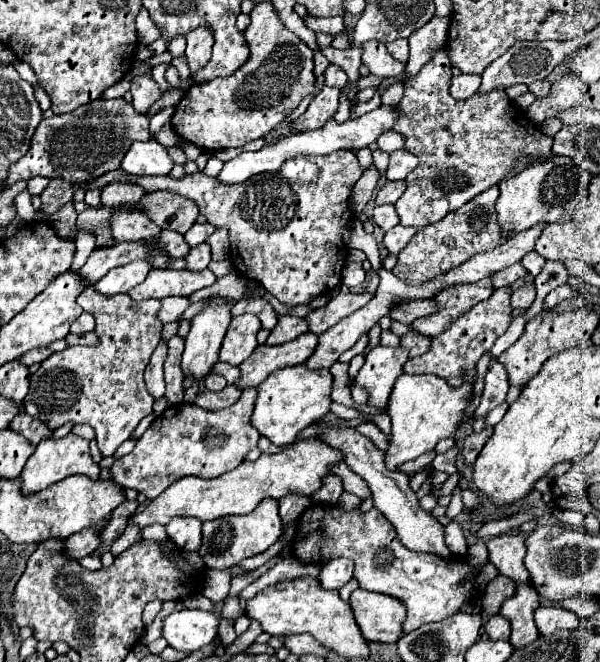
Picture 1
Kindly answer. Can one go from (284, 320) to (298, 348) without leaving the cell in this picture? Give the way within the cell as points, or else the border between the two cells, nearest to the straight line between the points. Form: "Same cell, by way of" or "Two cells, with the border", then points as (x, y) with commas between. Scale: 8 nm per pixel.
Two cells, with the border (265, 345), (277, 346), (282, 345), (283, 343), (288, 343), (289, 341), (292, 341), (293, 339), (300, 337), (303, 333), (306, 333), (308, 330)

